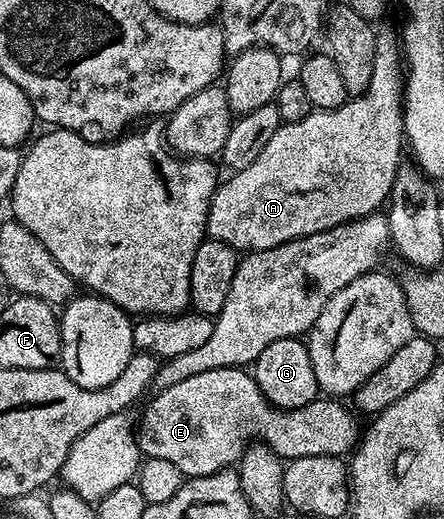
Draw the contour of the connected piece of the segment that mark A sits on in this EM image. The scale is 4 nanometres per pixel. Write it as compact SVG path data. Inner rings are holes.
M381 28L377 30L375 69L371 72L371 84L367 84L367 88L363 93L350 97L339 108L334 110L313 110L305 118L300 118L294 122L282 121L278 125L275 136L271 136L271 140L267 140L263 152L259 152L259 156L255 156L255 160L251 160L251 164L247 164L247 168L230 173L228 175L229 179L226 182L224 179L218 185L217 191L213 193L213 199L209 201L209 215L205 224L208 237L227 243L232 250L252 252L275 248L284 242L290 242L303 236L311 236L315 232L330 230L344 222L350 222L368 214L378 213L386 205L393 187L393 181L397 175L397 167L402 165L401 150L403 154L403 51L398 31L396 29L383 30Z

